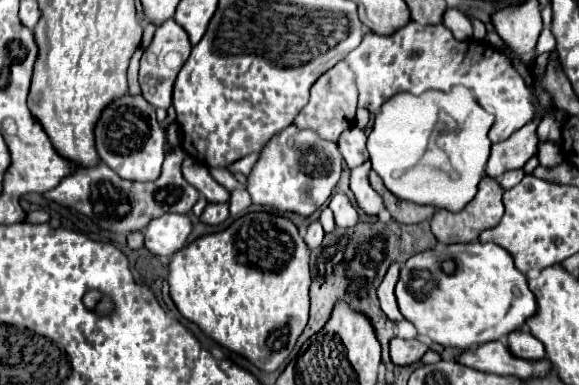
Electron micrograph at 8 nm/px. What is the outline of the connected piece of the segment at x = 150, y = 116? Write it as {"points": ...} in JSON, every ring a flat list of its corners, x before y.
{"points":[[126,92,124,96,110,102,96,122,96,150,100,158,126,180,148,182,160,176,162,160,164,160,164,142,166,134,162,124,156,118,156,108,146,102,142,96,134,96]]}

